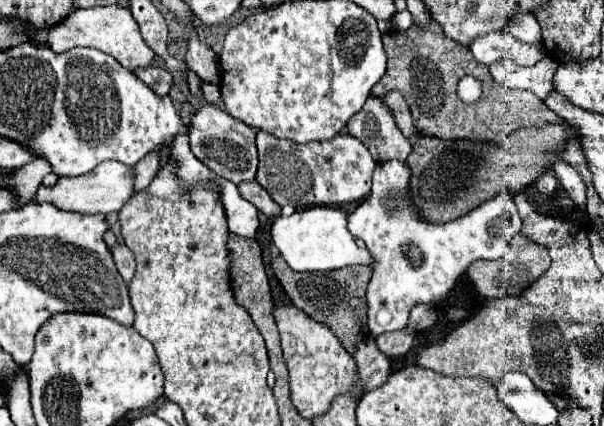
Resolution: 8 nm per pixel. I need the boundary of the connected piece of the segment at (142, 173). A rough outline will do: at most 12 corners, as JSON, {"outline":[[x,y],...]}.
{"outline":[[150,153],[136,167],[134,193],[156,177],[160,153]]}

